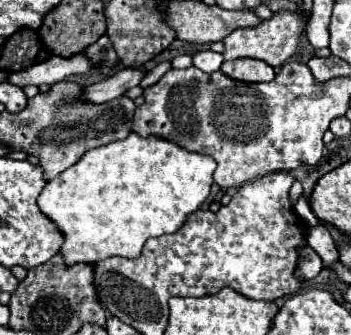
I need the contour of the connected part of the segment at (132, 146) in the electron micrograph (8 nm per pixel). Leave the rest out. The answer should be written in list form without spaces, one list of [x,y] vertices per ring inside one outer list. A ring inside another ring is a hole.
[[[129,133],[129,137],[123,141],[113,141],[109,145],[89,149],[73,167],[51,179],[43,193],[37,197],[37,207],[63,233],[63,245],[59,253],[65,265],[95,265],[97,261],[115,255],[135,259],[141,255],[147,239],[177,231],[185,223],[187,215],[201,207],[213,185],[213,171],[215,161],[205,155],[189,153],[165,139],[139,137],[137,133]]]

